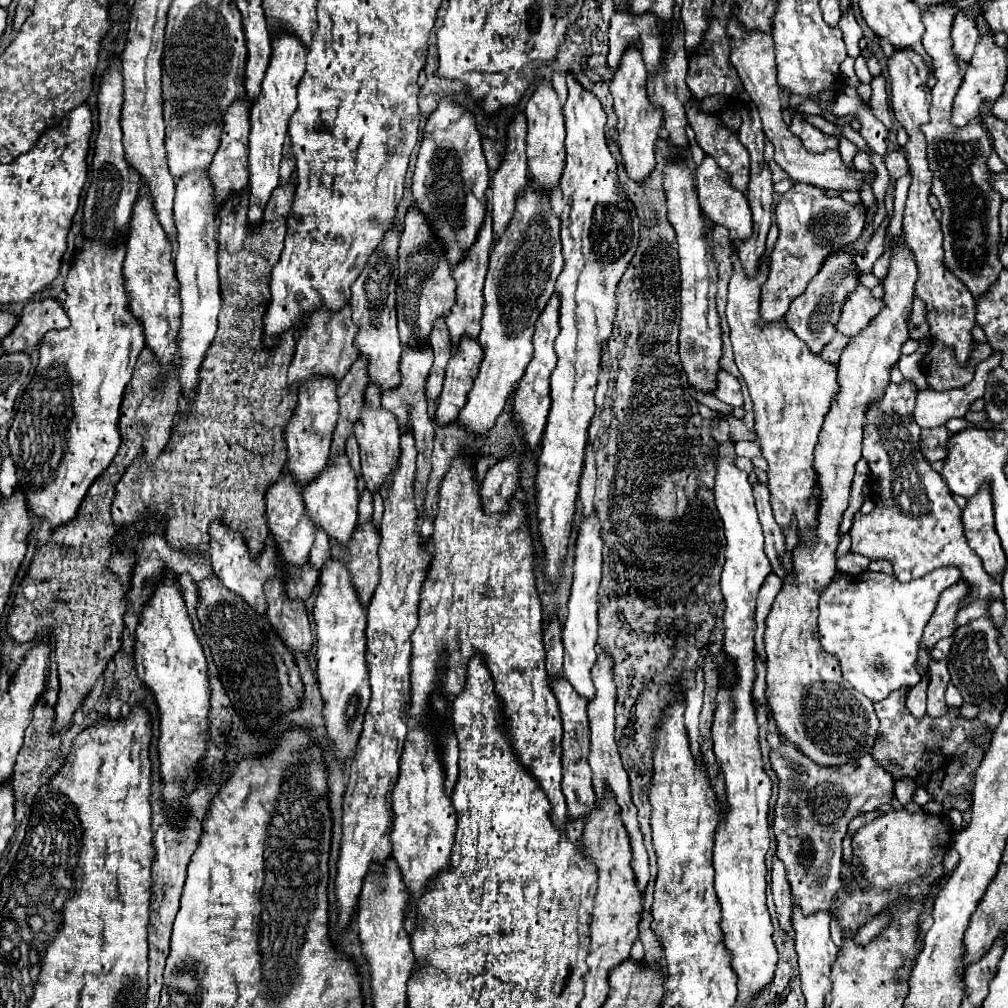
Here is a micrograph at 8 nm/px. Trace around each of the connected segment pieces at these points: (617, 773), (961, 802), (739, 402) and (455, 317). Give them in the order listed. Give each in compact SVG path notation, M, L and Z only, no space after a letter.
M601 651L597 655L597 663L591 669L591 677L595 683L595 695L587 705L587 715L589 715L589 729L591 729L591 751L589 751L589 765L593 769L593 789L597 793L597 797L603 797L603 793L607 789L613 791L617 805L621 807L621 817L625 823L625 829L631 837L631 847L633 847L633 871L635 877L639 881L639 889L647 887L649 881L649 859L647 859L647 851L643 845L643 835L639 831L639 823L637 823L637 807L631 801L631 791L629 791L629 777L627 771L621 763L619 751L617 751L617 743L615 743L615 681L613 681L613 657L609 657L605 651Z
M909 687L897 689L887 699L875 703L879 729L869 753L893 779L913 779L917 787L933 795L933 801L943 805L945 813L951 809L963 813L971 807L971 777L983 761L983 749L975 745L975 737L985 733L985 725L979 719L961 717L959 707L947 707L947 713L941 717L929 717L925 713L921 719L915 719L905 707L907 691Z
M719 371L719 377L717 377L715 397L723 402L728 402L733 407L743 407L745 401L739 379L729 373L723 373L723 371Z
M487 213L485 221L477 233L477 241L471 245L469 253L465 253L465 257L453 269L453 279L457 281L457 297L455 297L455 305L453 305L451 313L447 315L447 325L449 325L451 341L455 345L461 341L463 335L469 335L475 339L479 333L479 321L483 317L483 281L485 281L487 265L489 265L491 247L493 247L493 227L491 227L491 215Z

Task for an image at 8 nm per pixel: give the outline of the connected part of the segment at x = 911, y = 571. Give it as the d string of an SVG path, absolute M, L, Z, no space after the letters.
M903 381L901 385L889 383L885 397L877 405L871 405L871 409L867 411L867 425L865 425L865 435L863 435L863 457L867 459L871 473L873 473L871 475L871 479L873 479L871 499L875 501L875 509L868 515L861 513L860 510L855 513L851 527L851 549L873 559L873 561L889 559L893 563L895 577L899 581L923 577L923 575L931 573L933 569L945 567L945 565L959 567L963 573L963 579L971 585L971 593L963 605L969 605L975 599L991 597L993 601L989 607L989 615L993 617L993 623L997 625L997 629L1001 629L1001 621L1005 621L1005 609L1001 605L1001 583L995 577L985 573L981 559L969 547L969 543L963 535L963 521L961 521L959 505L953 501L951 491L945 485L945 481L941 479L941 475L931 469L931 463L927 463L919 451L921 427L913 421L915 393L917 393L917 387L911 381Z

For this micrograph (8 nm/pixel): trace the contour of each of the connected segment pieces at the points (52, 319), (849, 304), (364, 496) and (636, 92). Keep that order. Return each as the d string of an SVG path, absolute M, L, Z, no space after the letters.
M43 299L31 301L23 307L17 327L3 339L1 347L5 353L15 351L33 351L43 335L51 329L65 329L69 325L67 313L61 309L57 299Z
M857 285L855 291L851 291L843 301L841 317L835 325L837 331L841 331L847 337L857 335L881 311L881 305L885 303L881 299L875 299L867 287Z
M369 489L361 491L361 501L359 501L359 523L369 521L373 515L373 497L369 495Z
M629 47L629 51L623 53L621 63L613 75L611 95L615 99L615 111L619 117L617 145L619 145L619 151L623 155L625 169L633 181L643 181L653 171L653 167L655 167L653 147L655 147L655 141L659 137L659 129L663 125L663 113L661 113L661 109L651 105L651 101L647 97L645 81L647 81L647 69L645 69L643 57L641 57L637 47L635 49Z

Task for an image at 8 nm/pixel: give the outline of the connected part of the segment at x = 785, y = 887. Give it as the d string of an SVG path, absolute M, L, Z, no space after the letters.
M773 855L773 869L771 869L771 893L773 893L773 901L777 907L777 917L781 923L781 929L785 929L787 933L793 931L791 927L791 909L793 909L793 901L791 901L791 887L787 881L787 873L785 873L785 865L781 863L781 859L777 855Z

